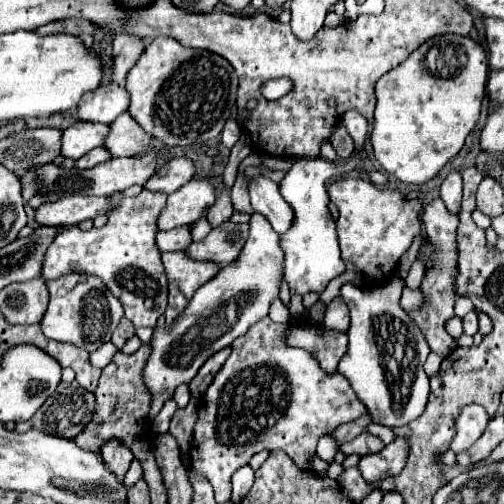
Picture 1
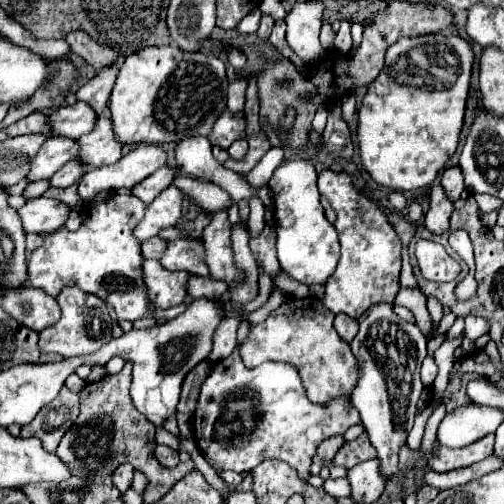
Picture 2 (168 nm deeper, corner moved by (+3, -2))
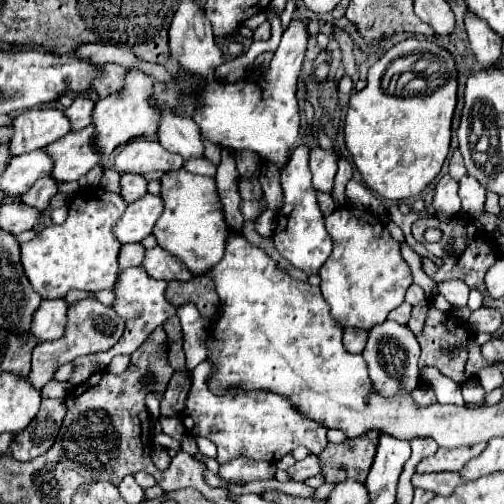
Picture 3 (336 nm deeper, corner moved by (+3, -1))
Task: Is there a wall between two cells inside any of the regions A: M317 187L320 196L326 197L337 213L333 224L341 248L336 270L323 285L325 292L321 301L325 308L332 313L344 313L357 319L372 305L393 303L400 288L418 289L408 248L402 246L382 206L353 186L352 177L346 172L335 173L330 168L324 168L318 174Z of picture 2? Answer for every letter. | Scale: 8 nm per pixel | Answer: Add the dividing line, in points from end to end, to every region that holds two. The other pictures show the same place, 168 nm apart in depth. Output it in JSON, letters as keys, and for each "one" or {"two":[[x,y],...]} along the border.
{"A":{"two":[[403,246],[399,253],[400,272],[398,279],[401,287]]}}

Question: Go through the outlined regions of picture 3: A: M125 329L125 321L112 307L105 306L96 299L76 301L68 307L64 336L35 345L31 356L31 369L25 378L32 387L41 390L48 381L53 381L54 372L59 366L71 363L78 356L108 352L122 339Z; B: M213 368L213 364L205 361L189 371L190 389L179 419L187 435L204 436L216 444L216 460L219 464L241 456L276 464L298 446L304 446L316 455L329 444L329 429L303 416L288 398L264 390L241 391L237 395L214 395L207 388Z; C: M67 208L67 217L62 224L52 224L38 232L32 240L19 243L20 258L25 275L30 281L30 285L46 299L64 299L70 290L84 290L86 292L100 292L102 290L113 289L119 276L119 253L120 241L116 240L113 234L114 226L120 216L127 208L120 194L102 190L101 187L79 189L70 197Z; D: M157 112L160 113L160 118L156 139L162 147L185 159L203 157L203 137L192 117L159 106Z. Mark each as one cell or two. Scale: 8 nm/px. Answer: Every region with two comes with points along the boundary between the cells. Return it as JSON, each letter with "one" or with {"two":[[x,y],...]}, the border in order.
{"A":"one","B":"one","C":"one","D":"one"}

